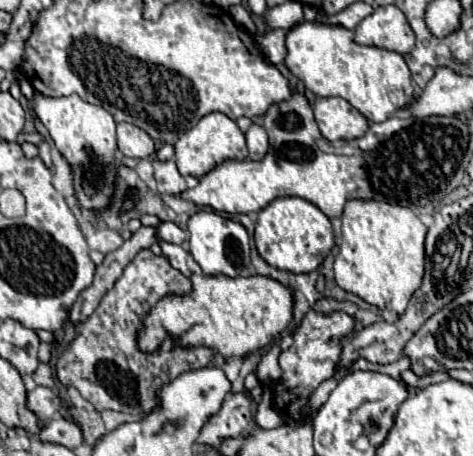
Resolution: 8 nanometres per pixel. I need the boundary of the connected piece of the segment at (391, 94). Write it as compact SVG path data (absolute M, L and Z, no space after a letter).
M304 21L290 27L286 35L286 69L318 97L342 97L368 121L384 121L414 97L414 83L404 57L394 51L358 45L354 33L342 25Z

